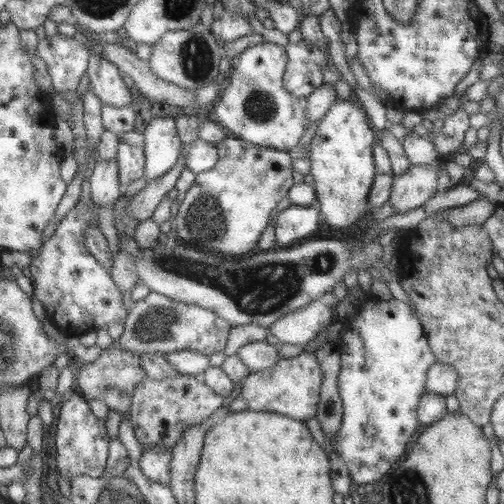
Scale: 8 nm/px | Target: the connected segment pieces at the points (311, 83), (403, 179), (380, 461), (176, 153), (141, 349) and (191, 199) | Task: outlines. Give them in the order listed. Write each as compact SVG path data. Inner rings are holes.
M303 38L302 42L288 42L285 52L288 63L283 78L284 86L298 98L307 97L324 82L322 68L332 63L329 50L308 44Z
M440 161L432 164L411 165L404 173L394 176L390 201L395 213L404 214L426 203L438 193L438 179L444 165Z
M395 298L374 300L368 306L364 316L366 320L354 320L354 330L340 334L341 369L338 388L344 404L344 416L340 433L329 447L344 462L351 479L359 489L366 484L375 484L390 471L394 463L399 463L400 457L406 453L408 443L414 442L421 432L418 403L426 393L424 382L428 369L437 361L420 319L405 302Z
M175 113L149 119L144 130L145 178L164 176L178 164L184 144L178 134Z
M150 291L148 295L139 301L134 302L129 311L129 316L125 321L123 335L119 338L120 348L136 354L148 354L149 352L160 352L168 354L169 352L194 350L203 355L209 356L215 352L225 349L227 338L231 329L231 324L222 317L213 313L213 310L206 310L195 304L186 304L172 300L163 294Z
M230 135L217 142L216 164L198 173L179 205L176 230L184 242L206 251L226 256L243 256L255 252L258 240L278 203L288 197L294 180L292 156L286 151L258 146Z

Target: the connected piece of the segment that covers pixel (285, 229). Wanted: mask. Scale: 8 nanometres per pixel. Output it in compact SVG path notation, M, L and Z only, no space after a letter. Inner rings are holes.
M316 204L290 205L276 218L275 236L277 247L292 246L294 242L308 240L319 227L321 213Z

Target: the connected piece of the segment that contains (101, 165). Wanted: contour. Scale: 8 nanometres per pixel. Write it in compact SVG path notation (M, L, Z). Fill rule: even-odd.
M99 159L92 172L89 180L93 203L102 208L114 205L123 196L119 181L119 163L116 159Z

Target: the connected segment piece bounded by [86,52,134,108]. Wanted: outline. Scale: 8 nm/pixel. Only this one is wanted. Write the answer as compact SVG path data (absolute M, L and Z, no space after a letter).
M91 52L86 72L91 80L91 89L103 104L109 104L114 108L124 108L132 104L134 96L130 94L130 88L126 88L126 84L122 82L120 73L114 63L97 52Z

